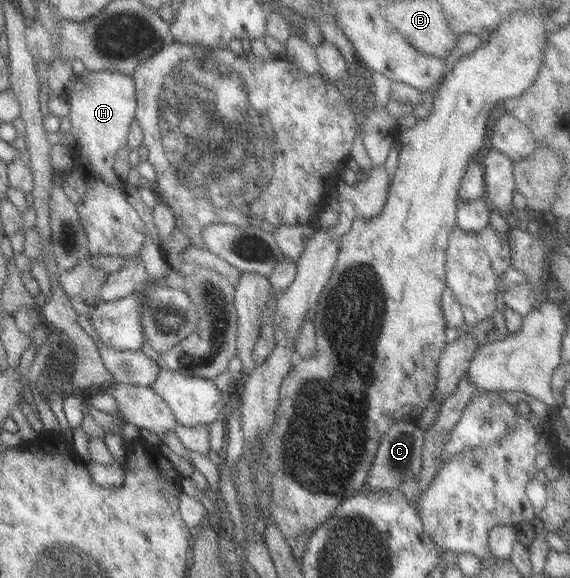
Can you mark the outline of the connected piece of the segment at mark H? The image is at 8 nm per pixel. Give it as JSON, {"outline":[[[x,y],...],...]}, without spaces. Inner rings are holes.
{"outline":[[[84,69],[75,76],[72,88],[64,99],[68,101],[67,118],[72,135],[72,166],[64,171],[61,188],[74,204],[82,224],[89,256],[135,255],[144,239],[144,224],[129,204],[124,181],[114,173],[116,152],[124,148],[129,125],[134,120],[135,87],[131,76],[120,72],[97,72]]]}

